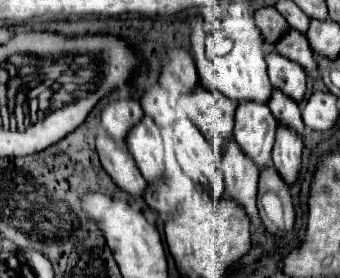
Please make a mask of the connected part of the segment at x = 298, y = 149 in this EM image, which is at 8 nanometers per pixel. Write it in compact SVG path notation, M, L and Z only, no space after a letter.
M276 129L276 143L272 149L272 161L276 171L284 177L284 181L292 183L300 171L300 155L302 155L302 139L292 133L292 129Z

